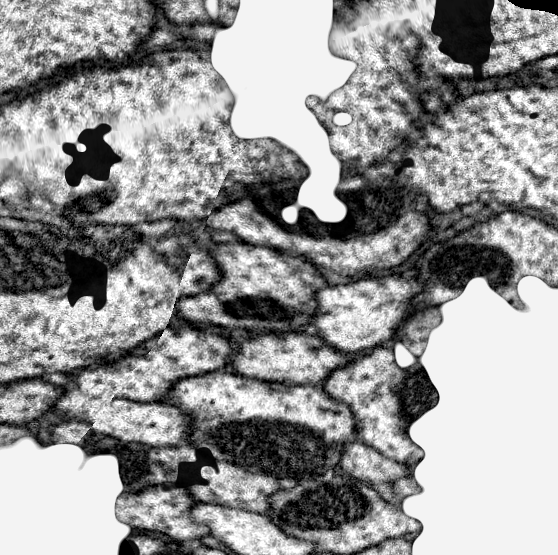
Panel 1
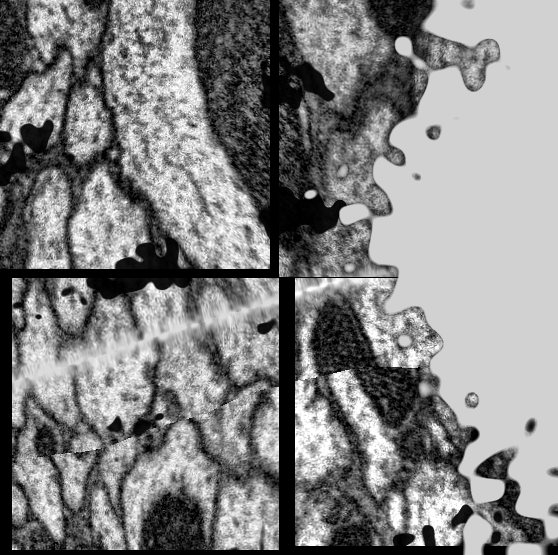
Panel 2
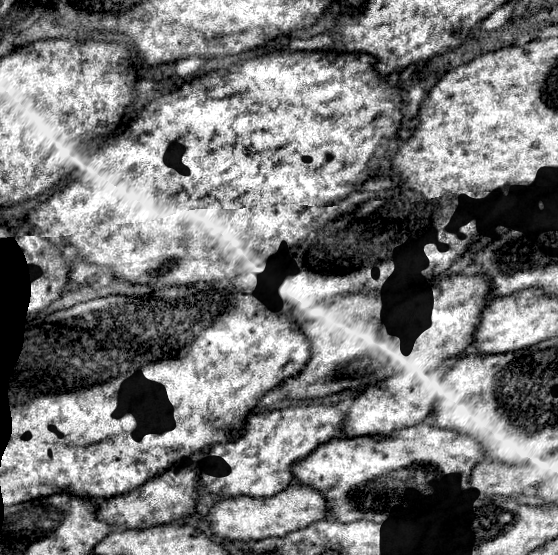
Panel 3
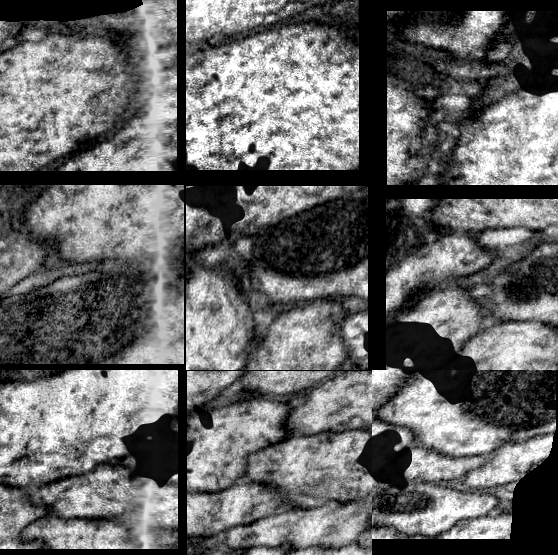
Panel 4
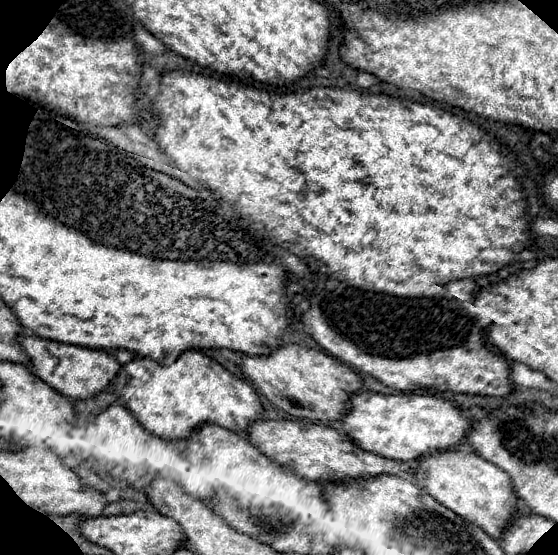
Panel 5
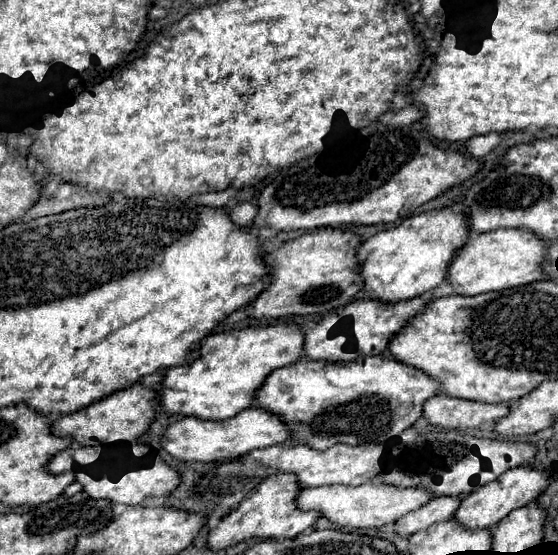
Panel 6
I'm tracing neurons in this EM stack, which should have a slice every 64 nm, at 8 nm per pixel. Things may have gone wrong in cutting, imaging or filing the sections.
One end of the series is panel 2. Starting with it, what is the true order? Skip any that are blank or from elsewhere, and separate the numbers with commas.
2, 4, 5, 6, 3, 1

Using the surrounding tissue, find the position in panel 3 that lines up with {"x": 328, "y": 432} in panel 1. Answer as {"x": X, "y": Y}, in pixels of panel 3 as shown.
{"x": 441, "y": 462}

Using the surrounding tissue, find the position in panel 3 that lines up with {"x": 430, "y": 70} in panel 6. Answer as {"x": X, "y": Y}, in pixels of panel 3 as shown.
{"x": 428, "y": 130}

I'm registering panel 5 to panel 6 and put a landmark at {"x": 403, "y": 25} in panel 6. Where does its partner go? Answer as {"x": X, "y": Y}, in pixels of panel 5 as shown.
{"x": 505, "y": 225}

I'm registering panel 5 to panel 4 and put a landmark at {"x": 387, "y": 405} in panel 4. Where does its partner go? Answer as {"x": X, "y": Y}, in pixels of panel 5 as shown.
{"x": 353, "y": 497}

